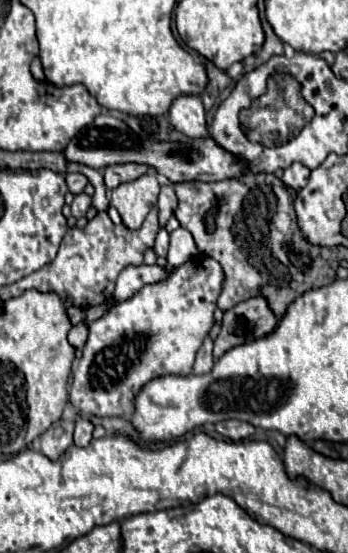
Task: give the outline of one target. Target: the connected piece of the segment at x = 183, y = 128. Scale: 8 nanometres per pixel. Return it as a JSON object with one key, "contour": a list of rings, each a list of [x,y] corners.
{"contour":[[[179,95],[173,99],[167,113],[169,123],[187,137],[207,137],[205,109],[199,95]]]}

